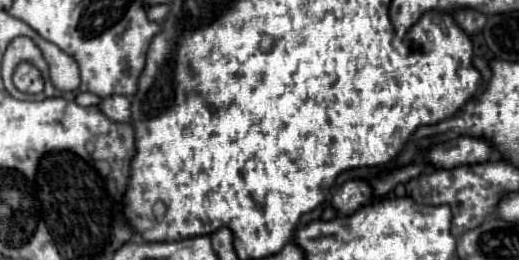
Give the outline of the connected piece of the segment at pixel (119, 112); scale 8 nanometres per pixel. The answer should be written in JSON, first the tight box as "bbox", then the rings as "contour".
{"bbox":[97,96,129,122],"contour":[[[127,96],[101,98],[97,108],[113,122],[129,122],[129,98]]]}

